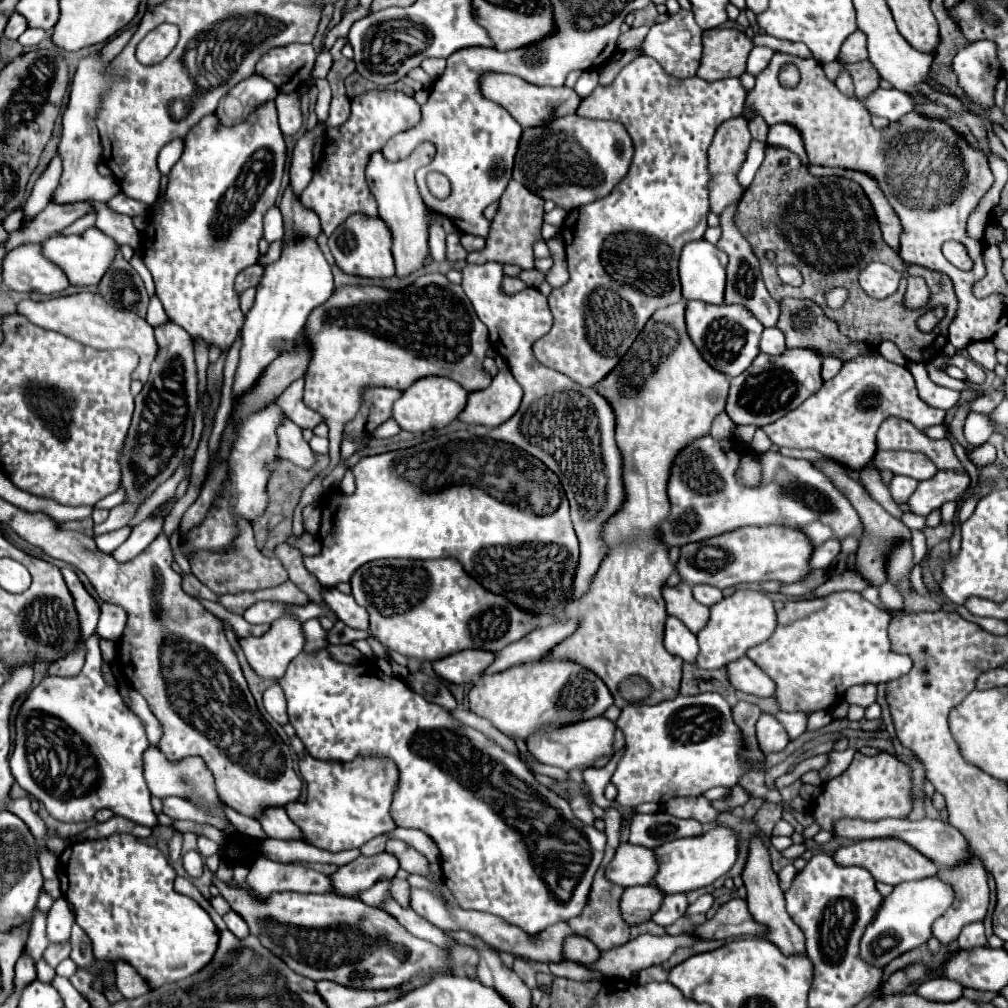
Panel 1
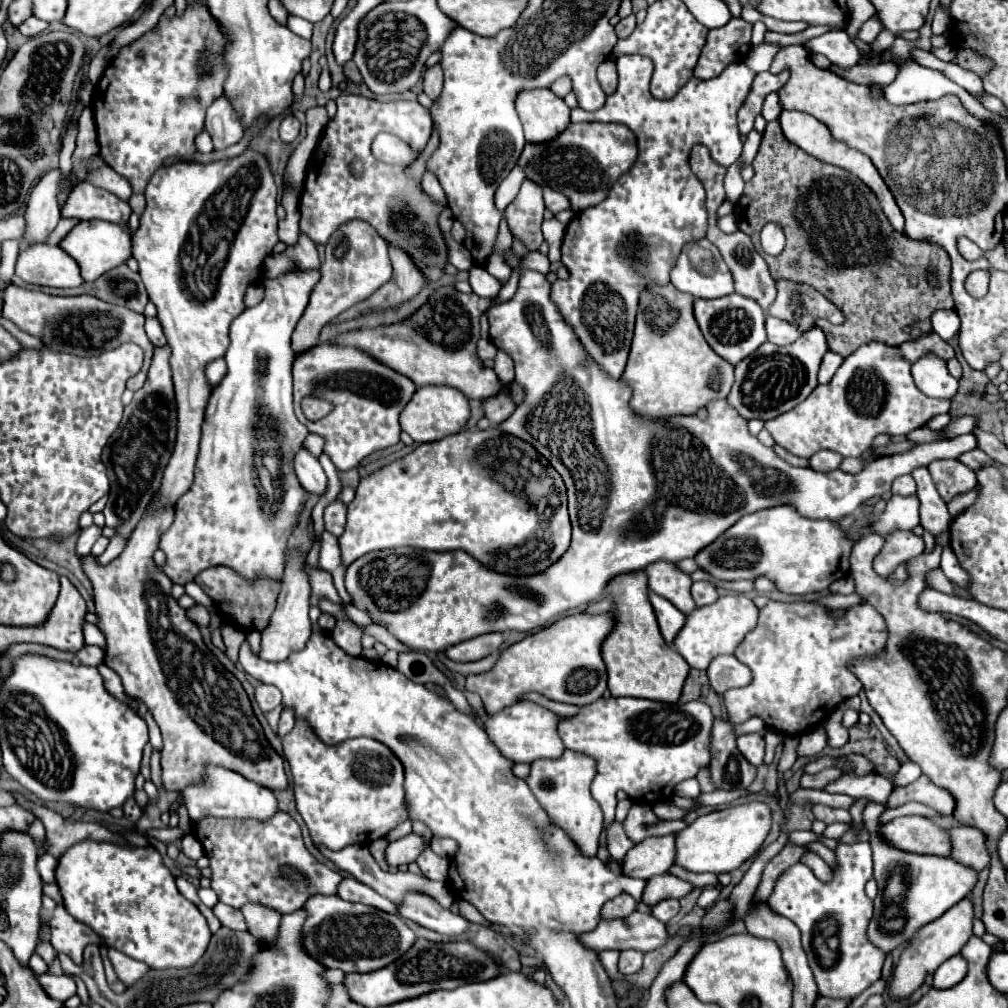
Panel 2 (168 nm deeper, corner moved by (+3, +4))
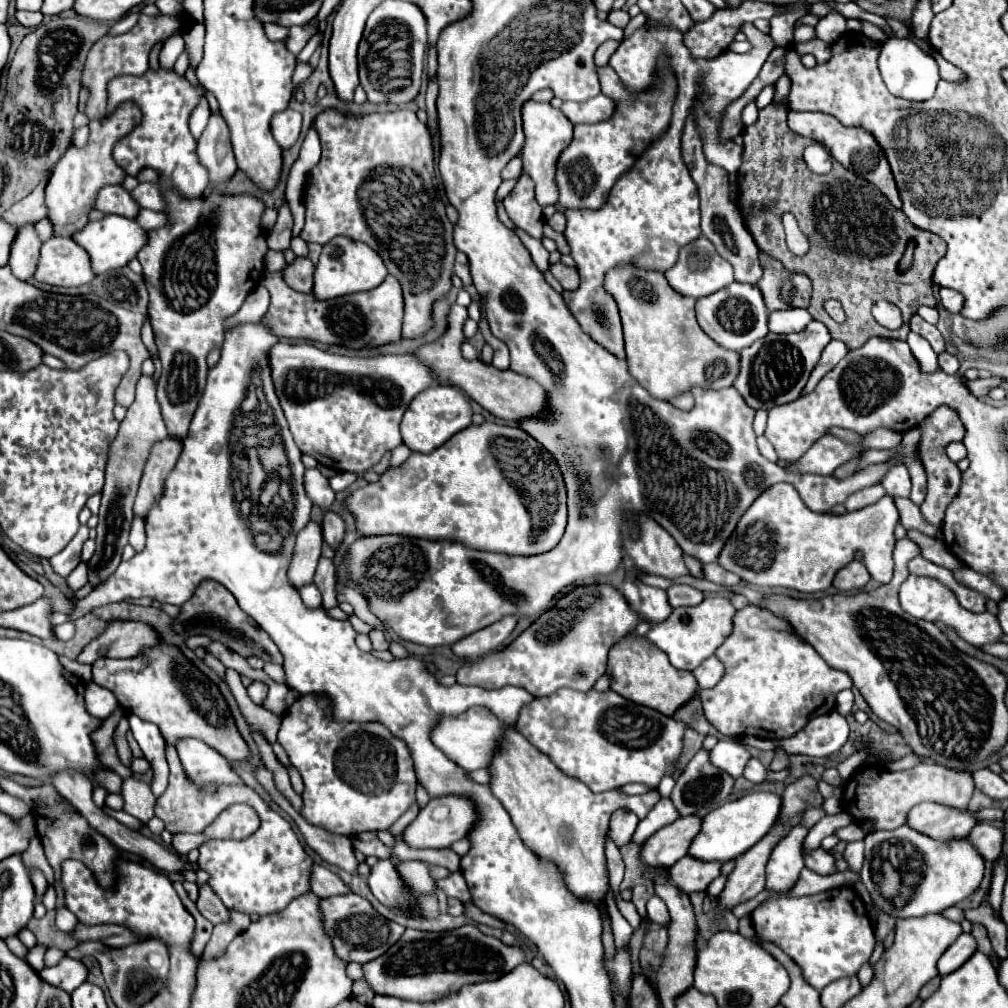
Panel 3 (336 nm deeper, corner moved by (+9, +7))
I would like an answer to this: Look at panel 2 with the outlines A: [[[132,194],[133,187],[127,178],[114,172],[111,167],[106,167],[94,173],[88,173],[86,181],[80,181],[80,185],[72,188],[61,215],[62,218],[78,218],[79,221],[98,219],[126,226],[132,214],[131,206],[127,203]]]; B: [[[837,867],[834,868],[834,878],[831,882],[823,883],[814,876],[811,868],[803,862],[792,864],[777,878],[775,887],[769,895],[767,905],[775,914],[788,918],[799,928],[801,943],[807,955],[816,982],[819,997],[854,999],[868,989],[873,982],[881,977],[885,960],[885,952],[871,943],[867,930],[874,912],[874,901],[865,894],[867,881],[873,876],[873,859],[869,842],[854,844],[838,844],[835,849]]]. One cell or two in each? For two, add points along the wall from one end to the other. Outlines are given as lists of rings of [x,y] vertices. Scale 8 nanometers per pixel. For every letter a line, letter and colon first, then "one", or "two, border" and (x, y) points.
A: two, border (86, 181), (91, 181), (126, 201)
B: one

